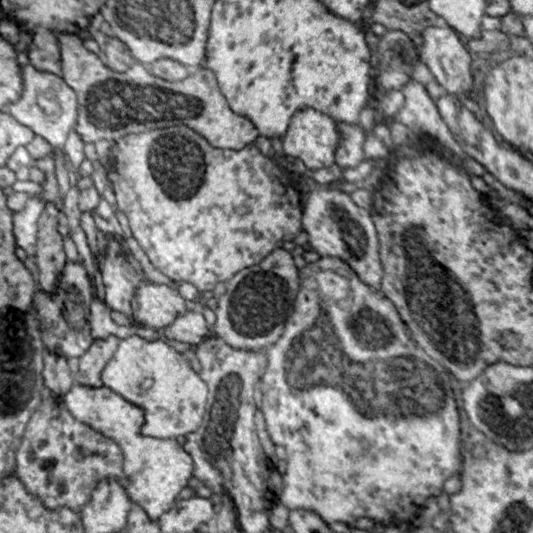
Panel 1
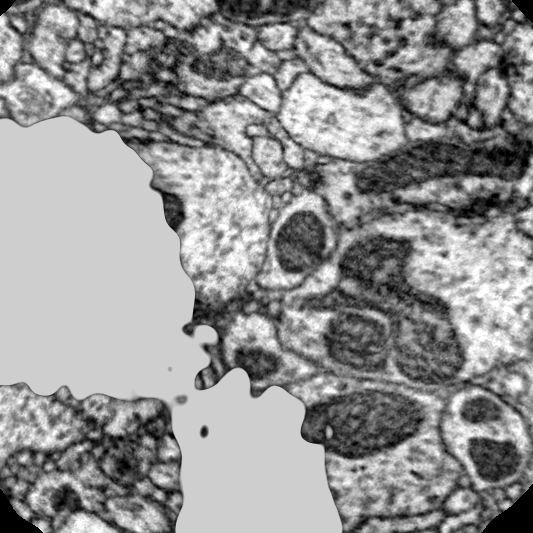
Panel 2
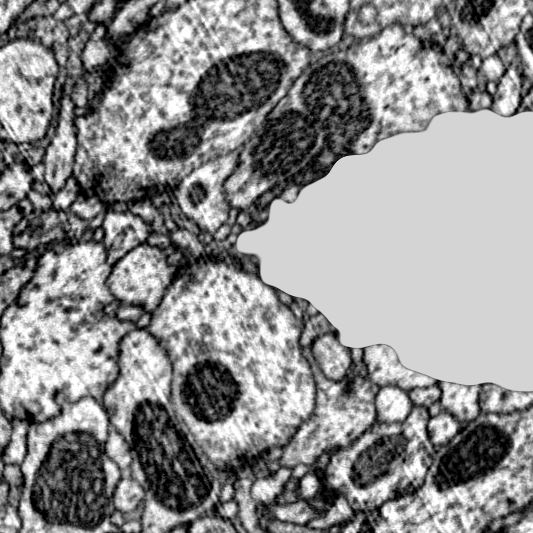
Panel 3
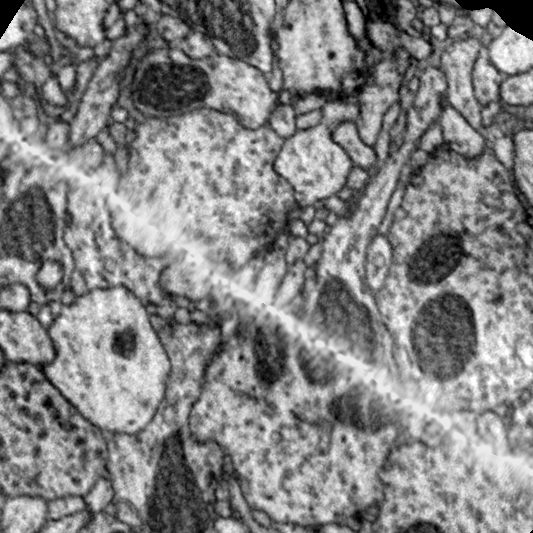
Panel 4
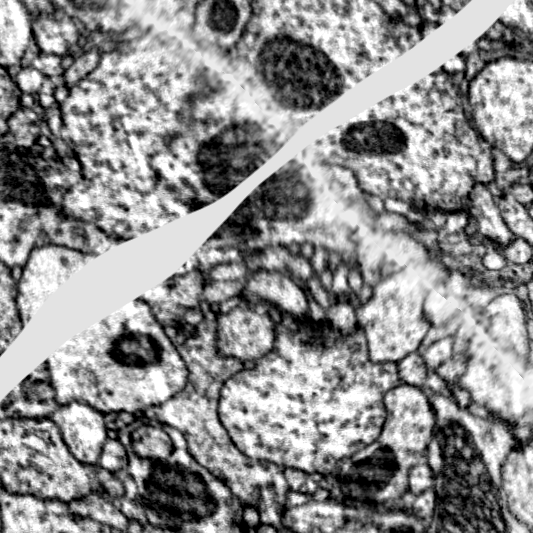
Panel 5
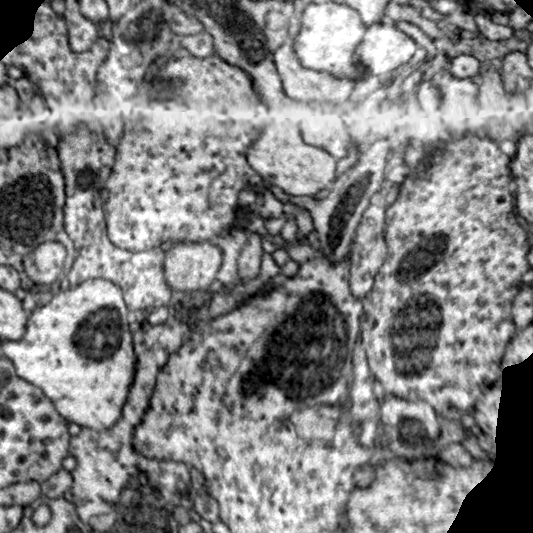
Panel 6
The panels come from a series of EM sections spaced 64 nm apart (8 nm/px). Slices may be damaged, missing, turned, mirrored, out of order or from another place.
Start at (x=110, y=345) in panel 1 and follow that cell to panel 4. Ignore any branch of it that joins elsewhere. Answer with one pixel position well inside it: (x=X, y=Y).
(x=46, y=316)

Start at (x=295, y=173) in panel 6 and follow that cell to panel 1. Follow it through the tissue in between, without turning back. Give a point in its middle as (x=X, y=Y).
(x=315, y=138)

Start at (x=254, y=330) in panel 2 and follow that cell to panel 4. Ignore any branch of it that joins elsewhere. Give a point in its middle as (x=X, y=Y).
(x=379, y=253)

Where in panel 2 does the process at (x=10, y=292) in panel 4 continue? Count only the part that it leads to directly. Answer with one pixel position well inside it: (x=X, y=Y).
(x=278, y=36)

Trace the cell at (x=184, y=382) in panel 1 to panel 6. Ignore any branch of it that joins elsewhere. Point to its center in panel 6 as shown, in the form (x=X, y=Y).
(x=77, y=345)

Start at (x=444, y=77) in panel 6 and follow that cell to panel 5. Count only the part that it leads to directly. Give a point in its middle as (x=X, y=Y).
(x=483, y=209)

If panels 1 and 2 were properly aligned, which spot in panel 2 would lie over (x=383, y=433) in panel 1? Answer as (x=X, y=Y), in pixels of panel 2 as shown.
(x=462, y=313)

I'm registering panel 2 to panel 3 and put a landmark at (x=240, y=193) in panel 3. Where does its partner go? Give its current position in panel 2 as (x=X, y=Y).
(x=286, y=329)

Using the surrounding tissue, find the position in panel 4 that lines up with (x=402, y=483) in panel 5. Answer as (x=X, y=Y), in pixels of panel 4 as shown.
(x=179, y=56)

